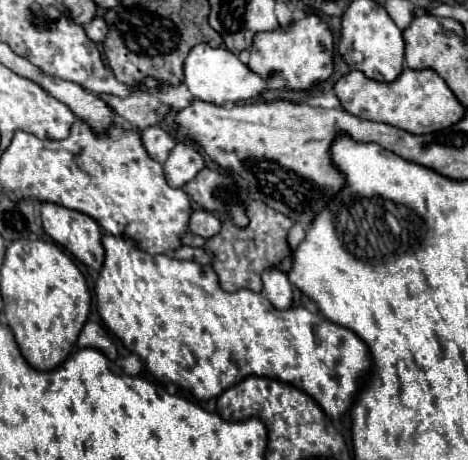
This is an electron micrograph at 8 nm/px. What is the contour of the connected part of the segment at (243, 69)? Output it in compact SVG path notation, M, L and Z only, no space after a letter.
M199 43L191 49L191 53L185 59L185 85L195 95L195 99L225 105L225 103L239 103L249 101L257 97L265 87L269 79L253 73L247 65L239 61L239 57L225 47L209 47L207 43Z

